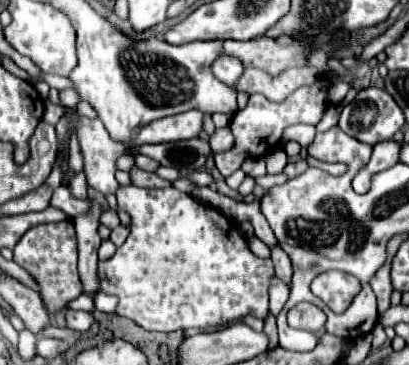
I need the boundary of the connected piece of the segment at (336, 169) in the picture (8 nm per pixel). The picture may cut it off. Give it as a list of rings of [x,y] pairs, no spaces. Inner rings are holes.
[[[309,157],[307,163],[309,163],[311,167],[323,169],[323,171],[327,171],[327,173],[331,173],[331,175],[343,175],[343,173],[347,171],[347,165],[345,165],[345,163],[323,163],[323,161],[317,161],[317,159],[313,159],[313,157]]]

